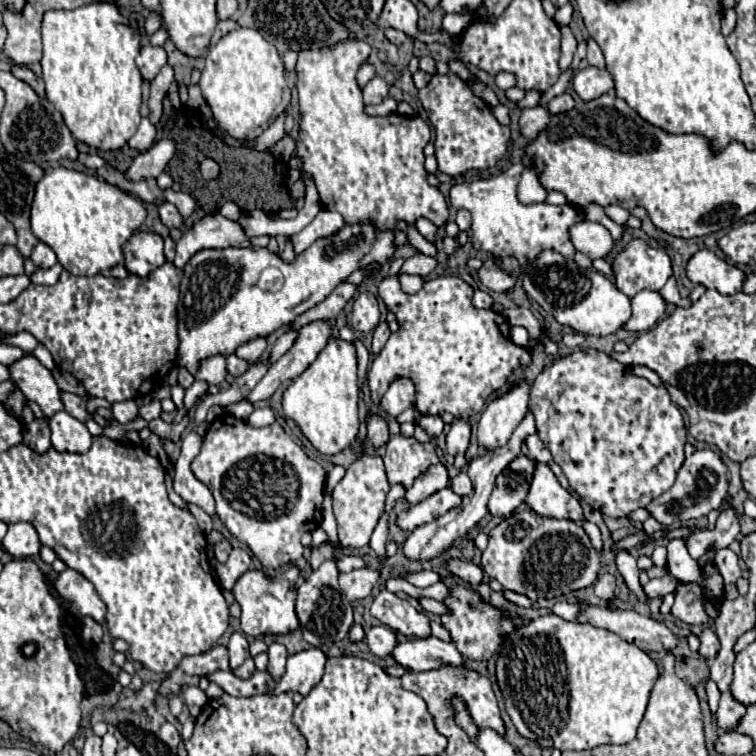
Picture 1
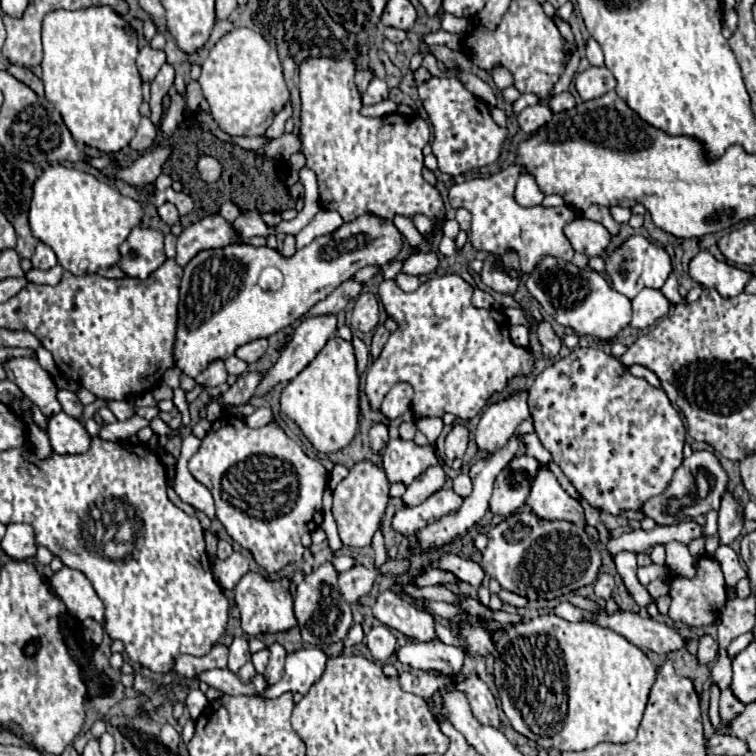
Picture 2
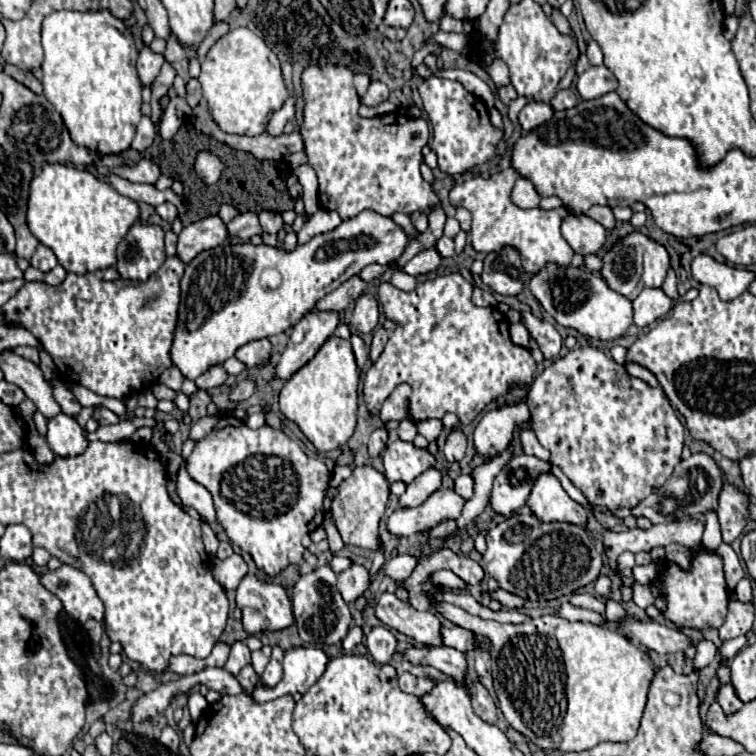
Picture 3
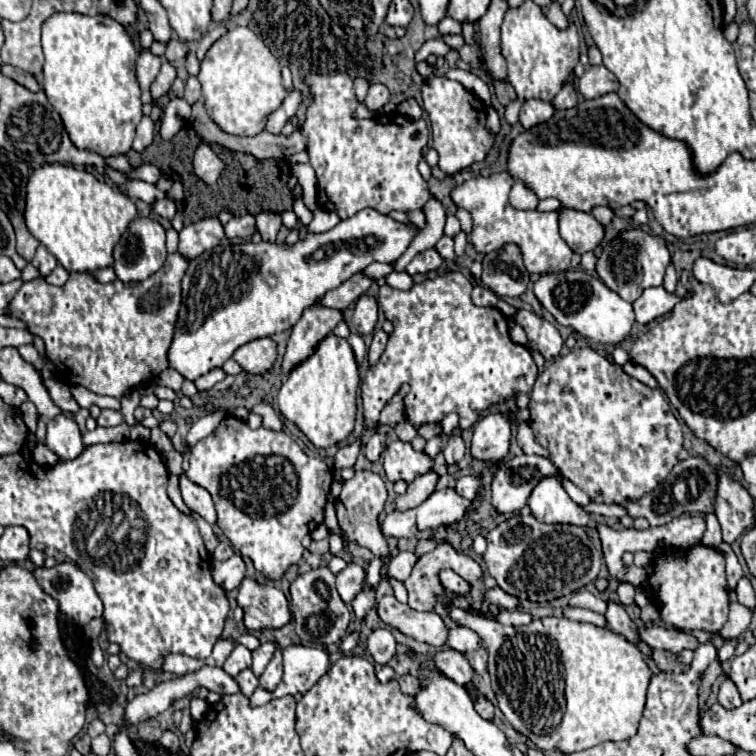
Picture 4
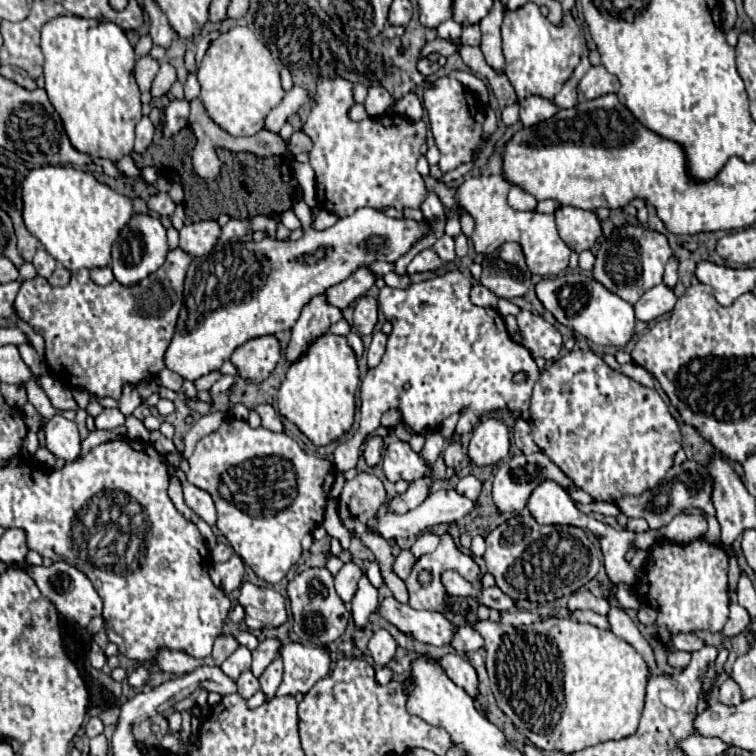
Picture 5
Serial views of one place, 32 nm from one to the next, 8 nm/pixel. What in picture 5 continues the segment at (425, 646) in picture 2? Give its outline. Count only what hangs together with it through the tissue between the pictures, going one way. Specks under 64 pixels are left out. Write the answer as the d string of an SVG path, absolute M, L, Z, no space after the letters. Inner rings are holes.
M448 654L448 656L440 658L440 662L456 686L464 688L468 692L468 696L478 698L478 694L480 694L478 692L478 676L470 662L466 662L464 658L460 658L456 654Z

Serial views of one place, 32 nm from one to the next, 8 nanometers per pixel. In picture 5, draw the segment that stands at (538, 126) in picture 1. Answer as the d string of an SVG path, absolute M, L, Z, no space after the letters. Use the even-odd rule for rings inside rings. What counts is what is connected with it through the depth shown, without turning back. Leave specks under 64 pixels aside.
M528 96L520 104L520 120L524 126L538 124L540 120L548 120L558 112L558 106L552 100L546 100L542 96Z

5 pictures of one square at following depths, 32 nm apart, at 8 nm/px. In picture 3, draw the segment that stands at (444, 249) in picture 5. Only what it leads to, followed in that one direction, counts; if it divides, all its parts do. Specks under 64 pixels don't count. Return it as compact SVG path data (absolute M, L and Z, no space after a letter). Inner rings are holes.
M442 236L438 242L436 242L436 250L440 252L442 258L452 258L455 255L454 240L448 238L448 236Z

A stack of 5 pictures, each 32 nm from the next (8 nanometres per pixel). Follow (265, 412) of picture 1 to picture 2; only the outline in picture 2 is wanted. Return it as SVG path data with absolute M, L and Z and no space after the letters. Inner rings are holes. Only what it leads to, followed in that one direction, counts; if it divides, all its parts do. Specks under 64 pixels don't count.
M260 407L253 414L245 419L247 425L251 428L260 428L270 424L274 419L270 408Z

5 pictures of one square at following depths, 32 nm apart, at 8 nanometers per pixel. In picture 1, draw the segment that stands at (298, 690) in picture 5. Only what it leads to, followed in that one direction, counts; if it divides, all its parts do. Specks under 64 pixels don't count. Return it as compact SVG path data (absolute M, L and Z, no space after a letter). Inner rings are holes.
M308 648L288 656L286 672L282 680L276 684L276 688L270 690L270 694L282 694L292 690L306 696L322 680L324 664L326 654L320 648Z

